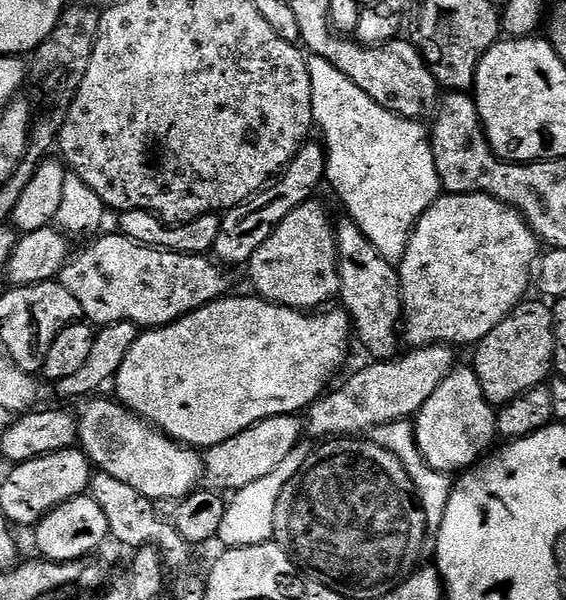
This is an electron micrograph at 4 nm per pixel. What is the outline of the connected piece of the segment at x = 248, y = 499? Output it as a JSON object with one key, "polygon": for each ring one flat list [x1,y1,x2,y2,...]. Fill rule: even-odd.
{"polygon":[[304,442,297,444,271,474,266,474,263,478,258,478,258,482,250,482,250,486,242,486,231,493,232,500,230,496,226,503,226,514,222,514,222,526,218,537,219,543,224,543,225,549,258,546,272,540,274,510,278,507,278,494,282,494,286,482,290,482,290,478,294,478,294,474,298,474,307,464,310,448,306,444]]}

